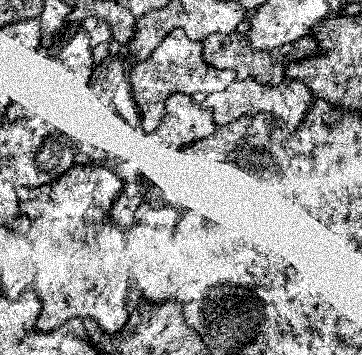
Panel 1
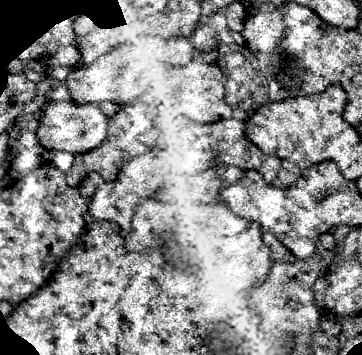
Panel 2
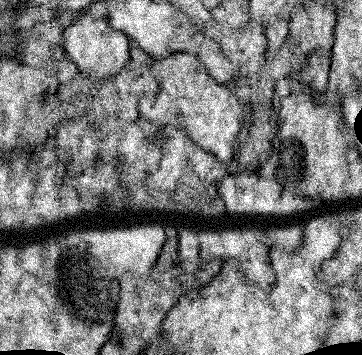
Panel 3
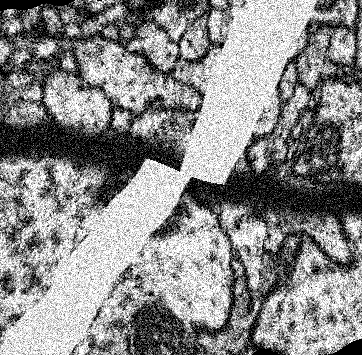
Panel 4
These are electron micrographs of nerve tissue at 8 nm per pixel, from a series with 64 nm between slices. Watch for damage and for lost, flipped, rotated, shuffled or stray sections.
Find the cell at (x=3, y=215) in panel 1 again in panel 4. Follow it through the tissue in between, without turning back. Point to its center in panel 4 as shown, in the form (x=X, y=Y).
(x=345, y=140)

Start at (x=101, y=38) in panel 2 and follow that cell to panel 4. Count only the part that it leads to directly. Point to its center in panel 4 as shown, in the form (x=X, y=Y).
(x=158, y=47)

